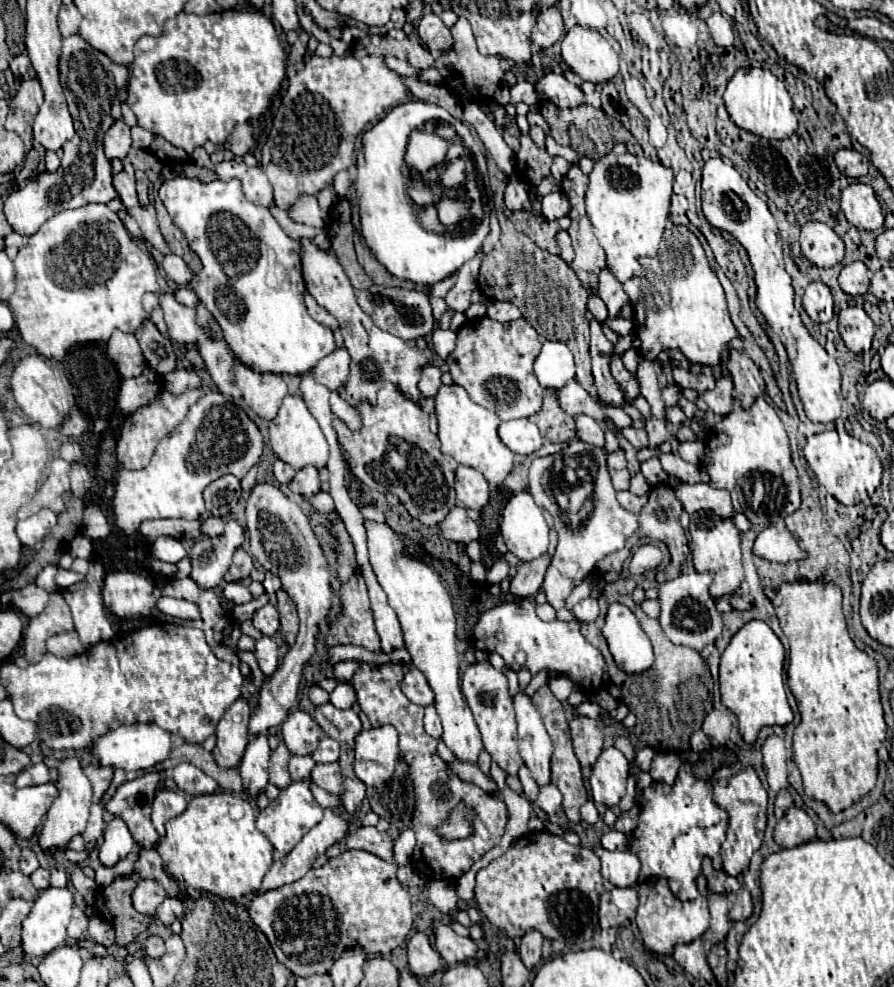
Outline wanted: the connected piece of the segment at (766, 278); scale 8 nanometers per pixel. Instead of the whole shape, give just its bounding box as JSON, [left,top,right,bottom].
[702,159,840,423]

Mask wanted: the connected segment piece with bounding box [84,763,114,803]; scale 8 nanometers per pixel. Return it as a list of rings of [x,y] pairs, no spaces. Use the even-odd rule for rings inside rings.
[[[86,765],[84,767],[84,773],[86,777],[90,779],[92,783],[92,789],[94,789],[94,797],[92,801],[98,803],[104,795],[104,791],[110,787],[110,781],[112,781],[112,775],[114,775],[114,769],[112,767],[98,767],[98,765]]]

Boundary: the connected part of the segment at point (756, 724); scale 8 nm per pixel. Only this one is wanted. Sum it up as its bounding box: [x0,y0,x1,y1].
[720,621,794,743]

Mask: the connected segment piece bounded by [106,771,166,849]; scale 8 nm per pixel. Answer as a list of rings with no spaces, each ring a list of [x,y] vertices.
[[[160,771],[146,773],[142,777],[136,777],[134,781],[126,781],[106,803],[106,809],[128,825],[132,839],[136,841],[136,845],[142,845],[142,849],[156,847],[160,839],[158,831],[150,821],[150,813],[156,789],[160,785],[160,779],[164,777],[164,771]]]

